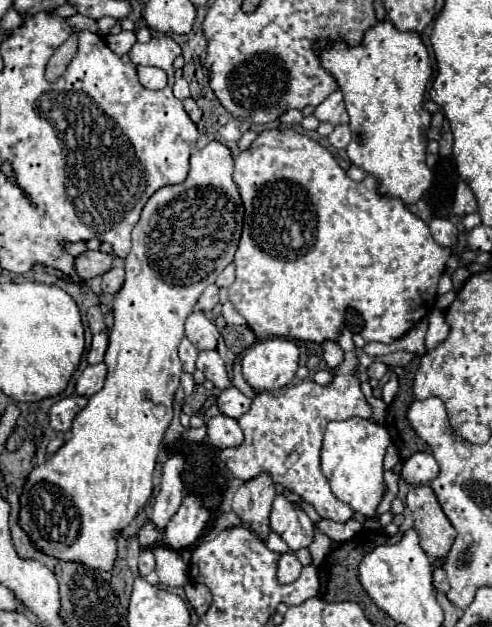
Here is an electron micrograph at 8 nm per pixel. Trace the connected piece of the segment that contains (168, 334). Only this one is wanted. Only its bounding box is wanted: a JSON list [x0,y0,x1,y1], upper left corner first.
[19,141,243,571]

